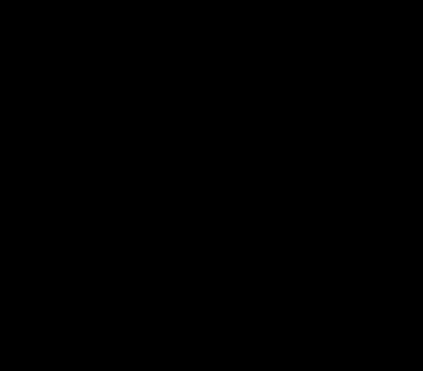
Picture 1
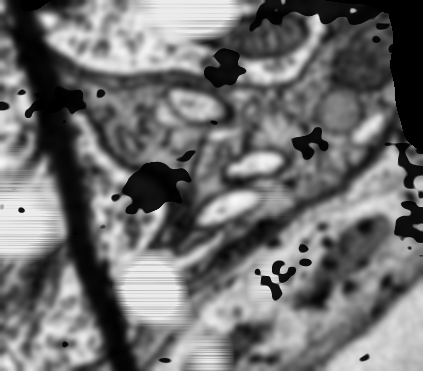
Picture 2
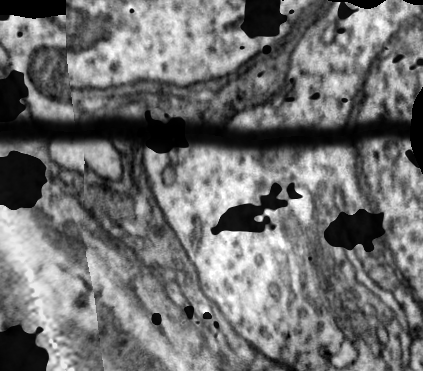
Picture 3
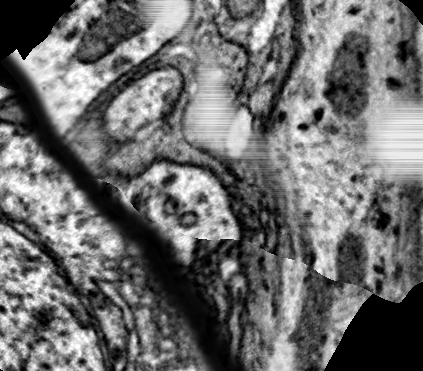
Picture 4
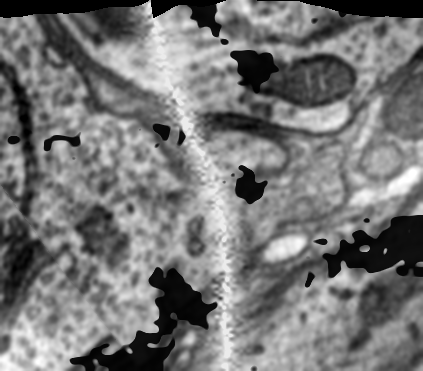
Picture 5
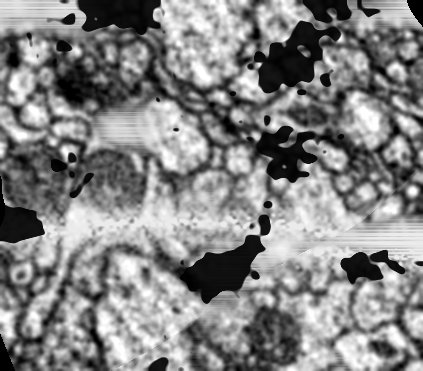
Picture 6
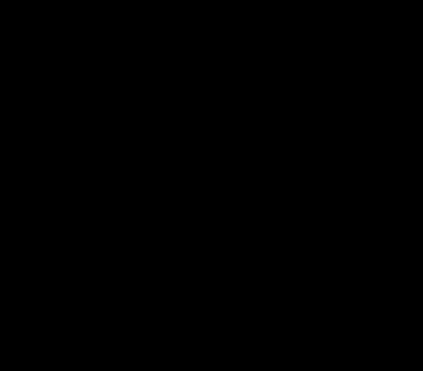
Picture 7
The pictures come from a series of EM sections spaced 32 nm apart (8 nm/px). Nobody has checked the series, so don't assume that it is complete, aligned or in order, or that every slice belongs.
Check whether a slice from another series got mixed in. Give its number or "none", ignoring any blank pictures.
6

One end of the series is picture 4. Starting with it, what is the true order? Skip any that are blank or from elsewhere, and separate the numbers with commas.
4, 5, 2, 3

